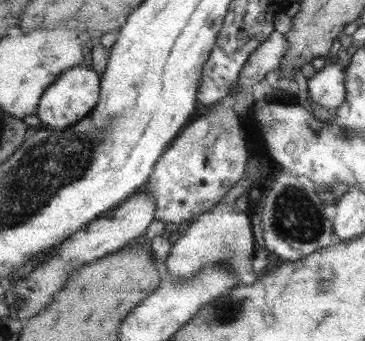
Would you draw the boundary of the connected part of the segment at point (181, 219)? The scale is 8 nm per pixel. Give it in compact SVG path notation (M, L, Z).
M273 32L248 57L239 73L239 84L232 89L231 96L225 96L212 104L211 109L203 110L198 118L181 130L181 135L173 140L169 149L165 149L165 154L153 165L152 175L143 190L149 197L153 197L153 221L172 223L183 228L191 218L219 204L223 195L230 193L243 178L249 156L237 111L251 100L253 85L262 80L266 73L278 69L286 49L282 34Z

